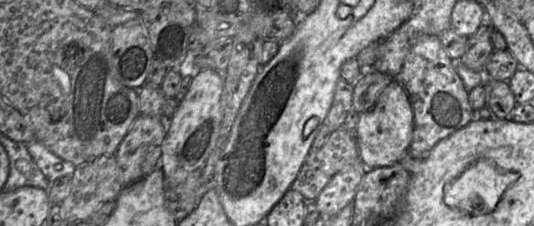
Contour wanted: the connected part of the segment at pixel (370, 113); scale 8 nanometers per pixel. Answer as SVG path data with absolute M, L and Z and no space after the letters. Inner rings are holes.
M392 80L374 106L359 116L355 138L363 165L373 169L399 163L403 153L409 148L413 128L414 115L409 96L397 80Z

